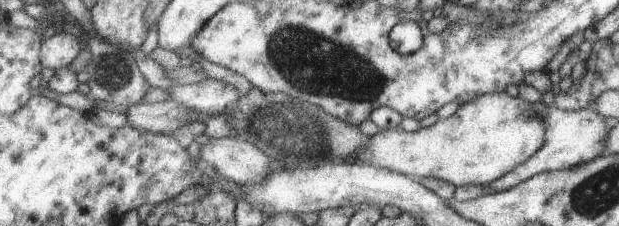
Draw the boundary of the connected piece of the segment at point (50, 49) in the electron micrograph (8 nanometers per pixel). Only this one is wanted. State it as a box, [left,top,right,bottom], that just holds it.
[43,30,80,70]

